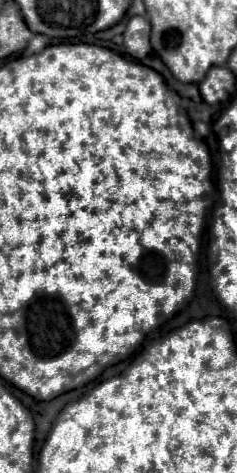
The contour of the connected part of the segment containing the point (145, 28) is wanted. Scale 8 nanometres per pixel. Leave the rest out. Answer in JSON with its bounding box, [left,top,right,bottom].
[123,16,151,60]

